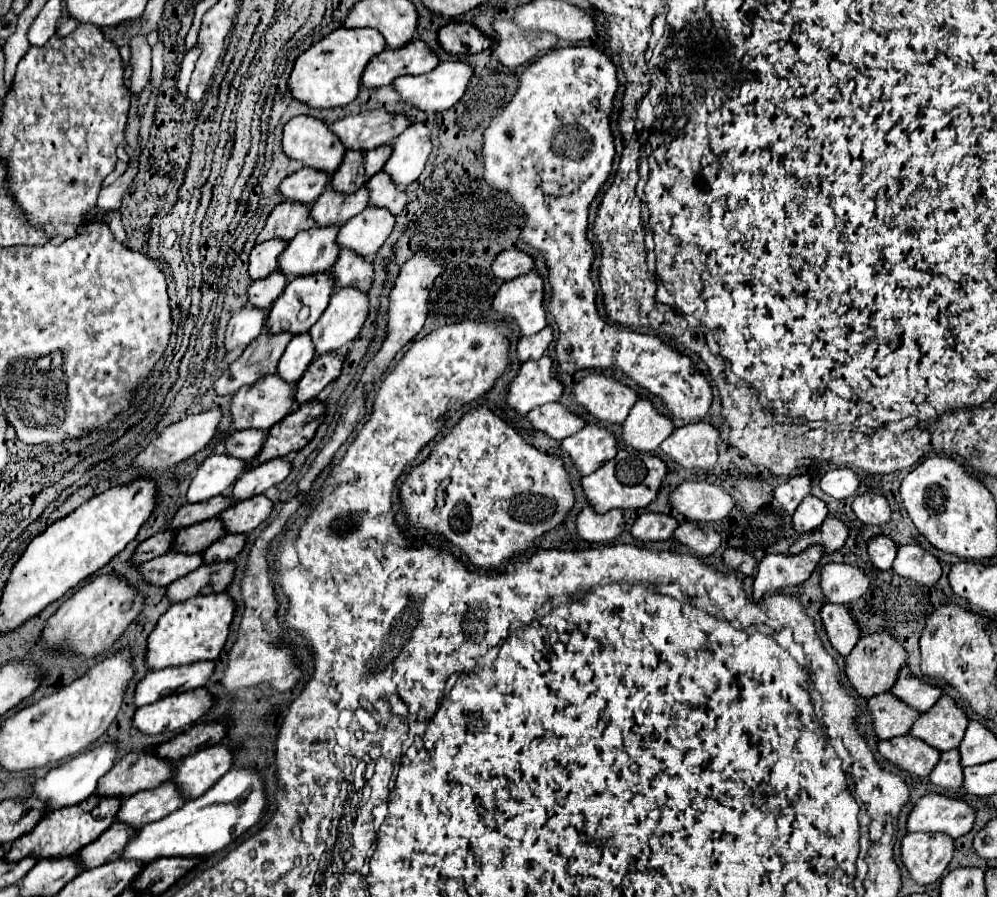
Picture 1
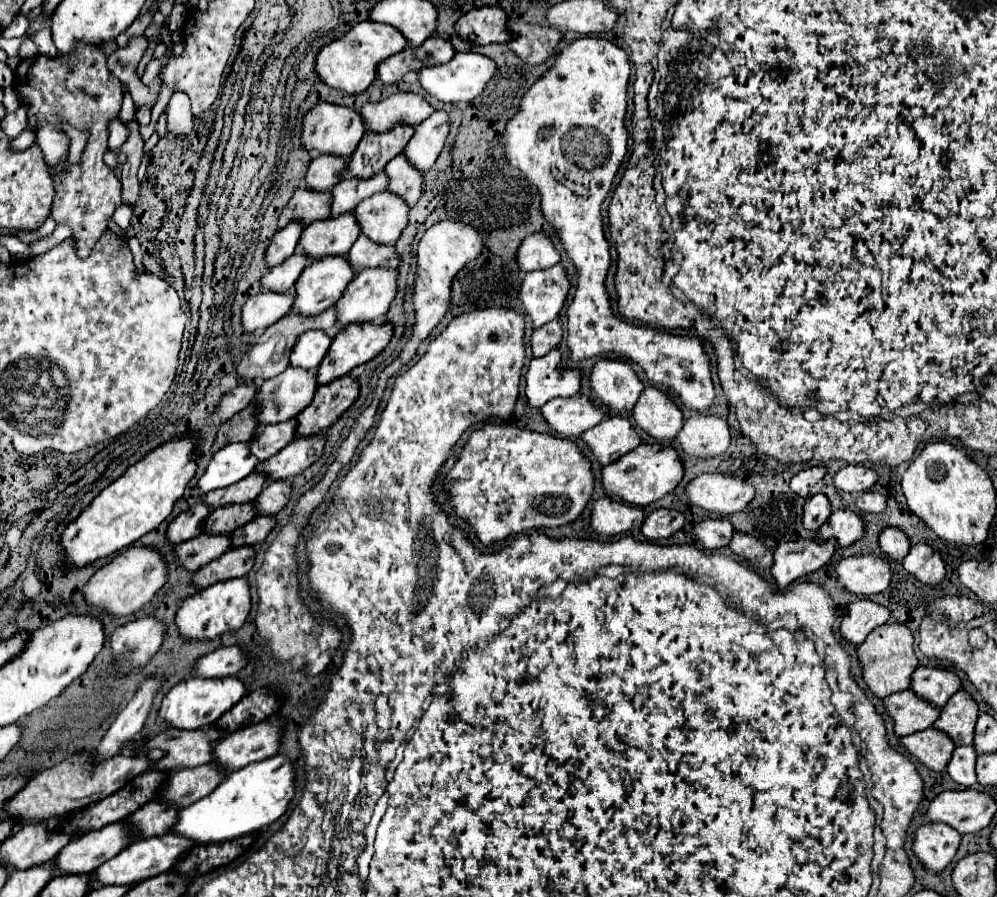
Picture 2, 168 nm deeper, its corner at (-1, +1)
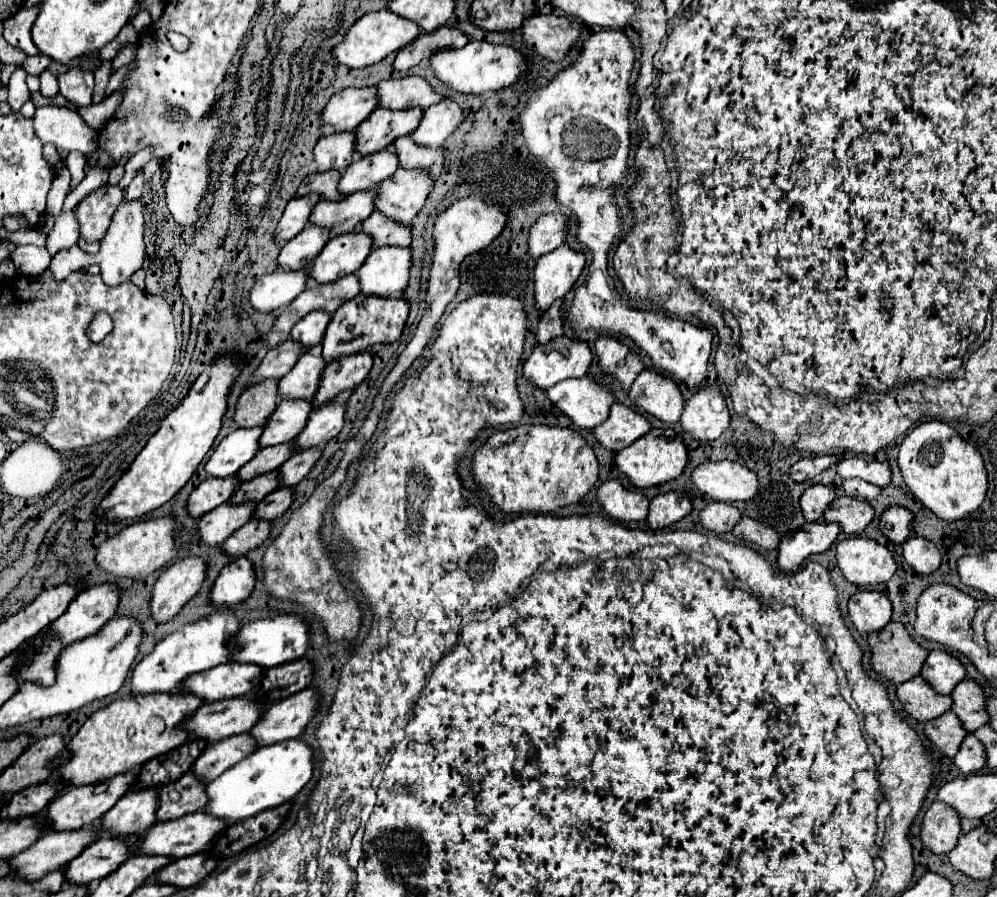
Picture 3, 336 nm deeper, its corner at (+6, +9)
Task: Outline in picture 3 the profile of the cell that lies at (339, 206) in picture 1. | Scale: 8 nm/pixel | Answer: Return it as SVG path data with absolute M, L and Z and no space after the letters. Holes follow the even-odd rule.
M389 149L377 151L369 157L357 157L349 163L345 173L341 175L337 189L343 195L365 191L377 185L377 181L391 177L395 171L397 171L397 155L391 153Z

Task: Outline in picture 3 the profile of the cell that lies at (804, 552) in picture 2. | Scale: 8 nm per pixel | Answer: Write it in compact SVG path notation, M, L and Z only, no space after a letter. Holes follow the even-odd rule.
M805 523L805 531L783 535L779 541L777 565L783 573L797 571L809 555L823 553L839 535L837 523Z

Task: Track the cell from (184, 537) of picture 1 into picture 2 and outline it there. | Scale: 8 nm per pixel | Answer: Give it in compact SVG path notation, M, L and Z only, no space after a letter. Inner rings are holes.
M234 503L220 509L214 509L204 525L204 533L216 535L216 533L232 533L240 525L246 525L258 515L254 503Z

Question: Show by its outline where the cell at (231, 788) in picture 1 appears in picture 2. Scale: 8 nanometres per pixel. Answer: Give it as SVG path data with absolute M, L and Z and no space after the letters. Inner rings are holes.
M274 755L258 763L250 763L238 771L232 771L218 789L204 799L180 809L180 819L172 827L174 833L190 837L196 843L222 843L240 835L254 833L276 819L280 819L296 791L294 763L286 755Z

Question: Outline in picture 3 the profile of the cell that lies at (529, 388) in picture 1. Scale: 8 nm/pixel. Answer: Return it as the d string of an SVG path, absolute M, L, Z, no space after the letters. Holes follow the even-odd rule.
M569 339L569 357L549 345L537 345L523 365L523 375L539 389L549 389L569 377L583 377L591 365L591 349L587 343Z

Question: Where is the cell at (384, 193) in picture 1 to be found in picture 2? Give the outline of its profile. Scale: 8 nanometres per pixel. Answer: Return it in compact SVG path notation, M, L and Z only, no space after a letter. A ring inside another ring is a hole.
M400 153L392 161L388 161L384 171L390 177L388 191L406 199L406 203L410 207L416 205L416 201L424 193L424 173L414 169L404 153Z

